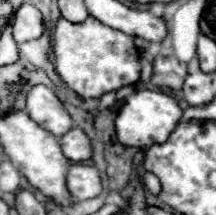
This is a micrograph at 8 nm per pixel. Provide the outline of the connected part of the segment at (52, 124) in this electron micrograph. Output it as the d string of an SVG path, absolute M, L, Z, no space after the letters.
M42 84L34 86L30 90L28 102L26 102L26 114L38 126L52 132L54 136L64 136L64 132L68 132L74 126L70 114L62 106L62 102L54 94L54 90L50 90Z

